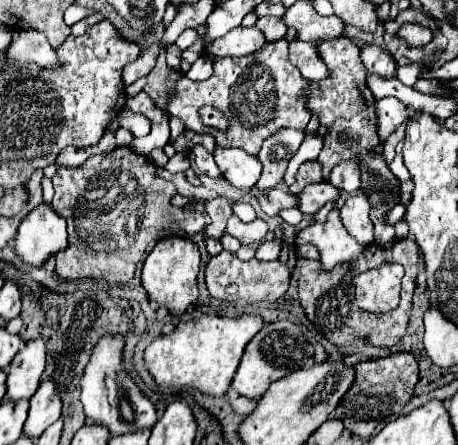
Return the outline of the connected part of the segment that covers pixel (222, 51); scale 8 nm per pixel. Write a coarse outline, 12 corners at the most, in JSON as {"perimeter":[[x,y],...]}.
{"perimeter":[[236,27],[204,49],[244,57],[262,49],[258,27]]}

